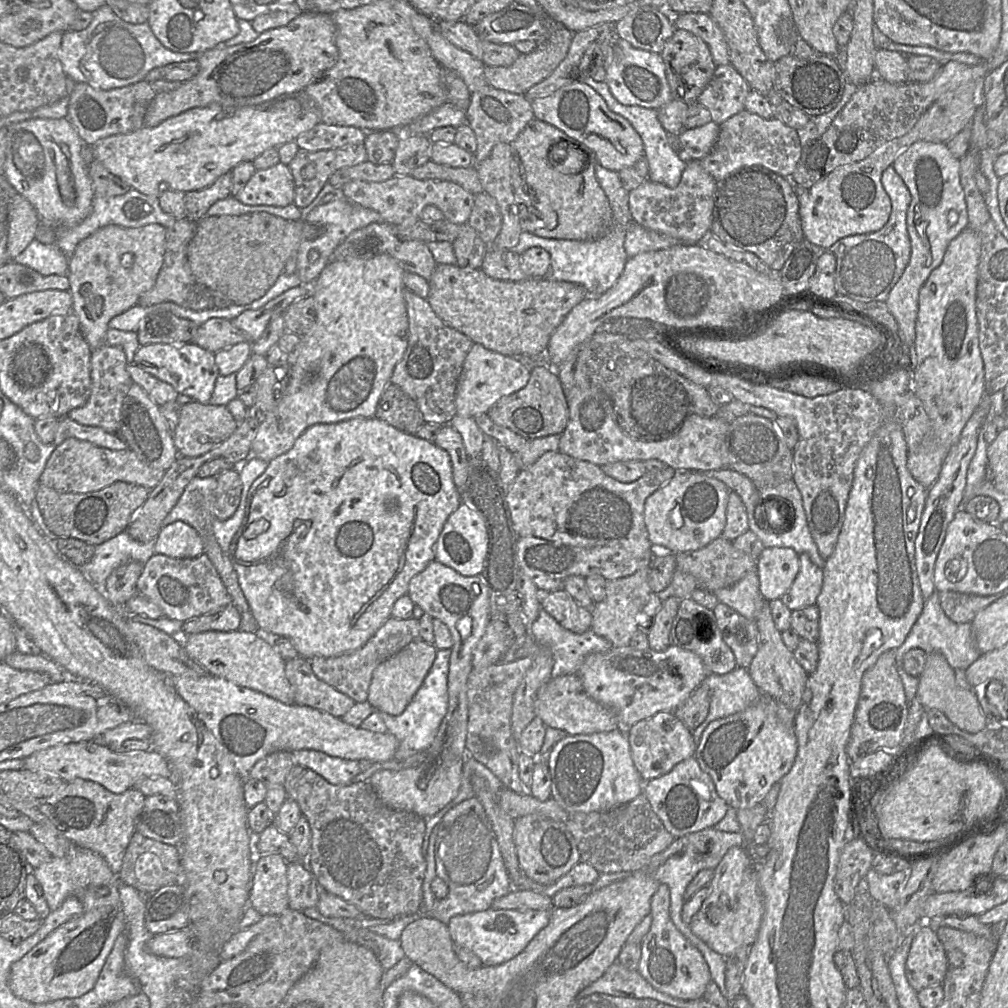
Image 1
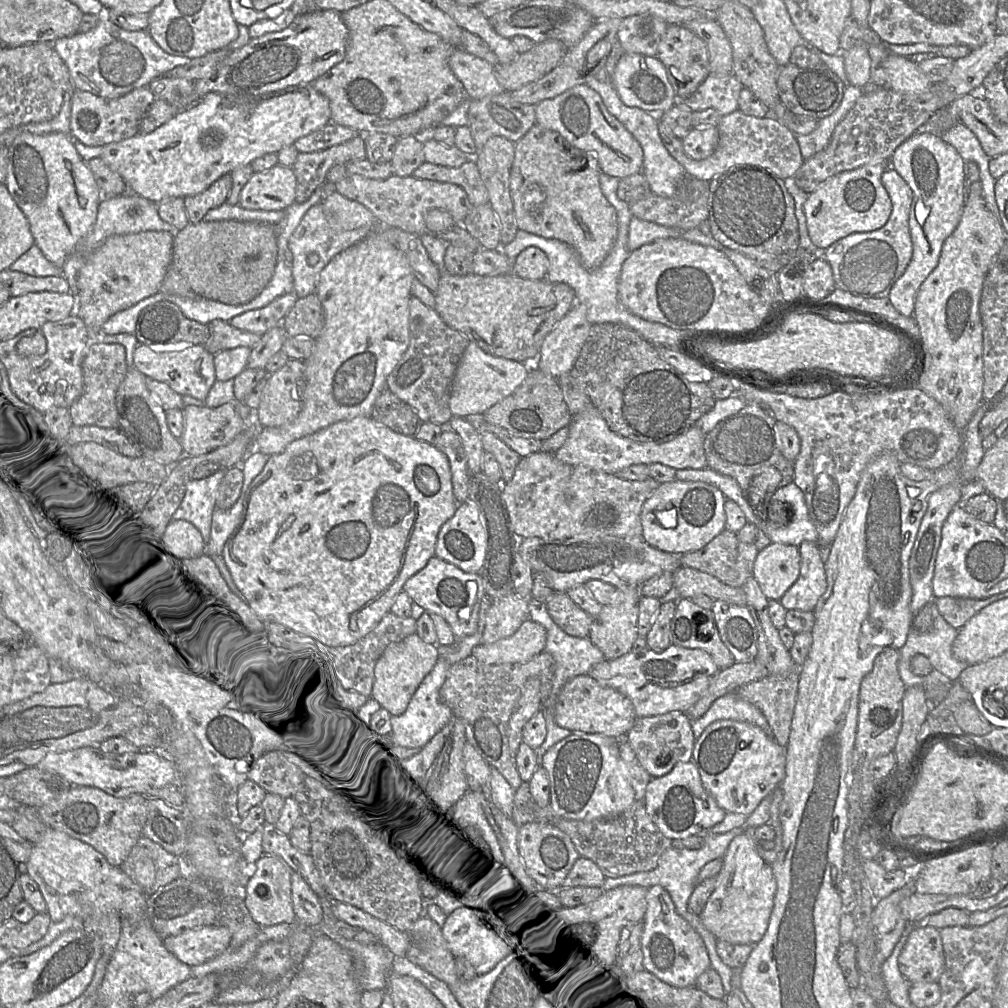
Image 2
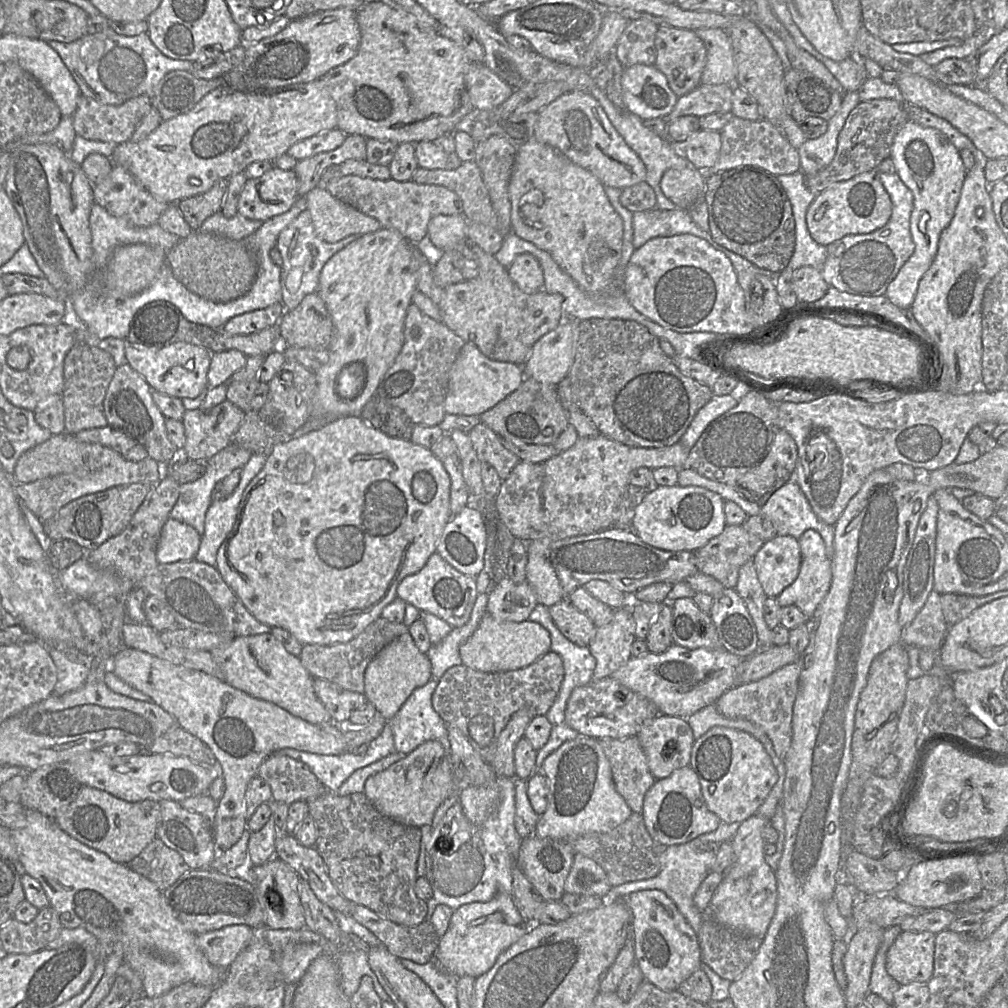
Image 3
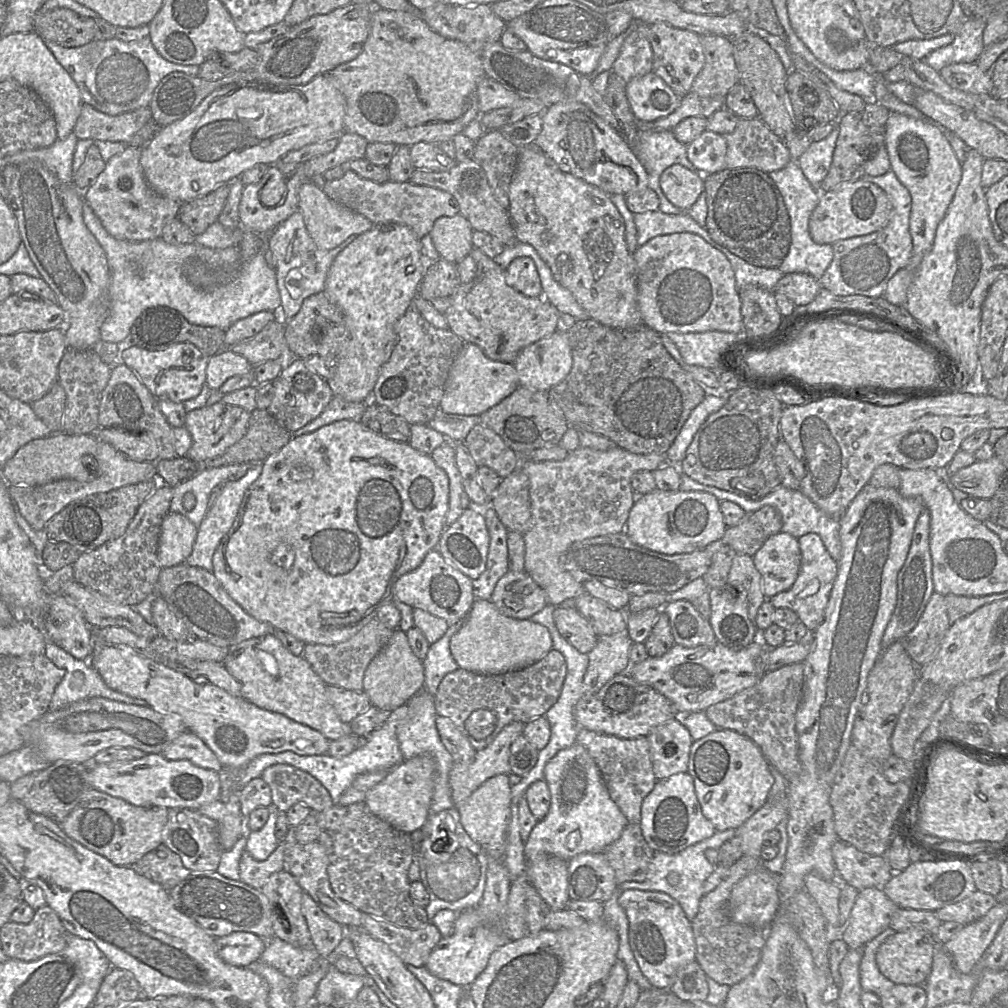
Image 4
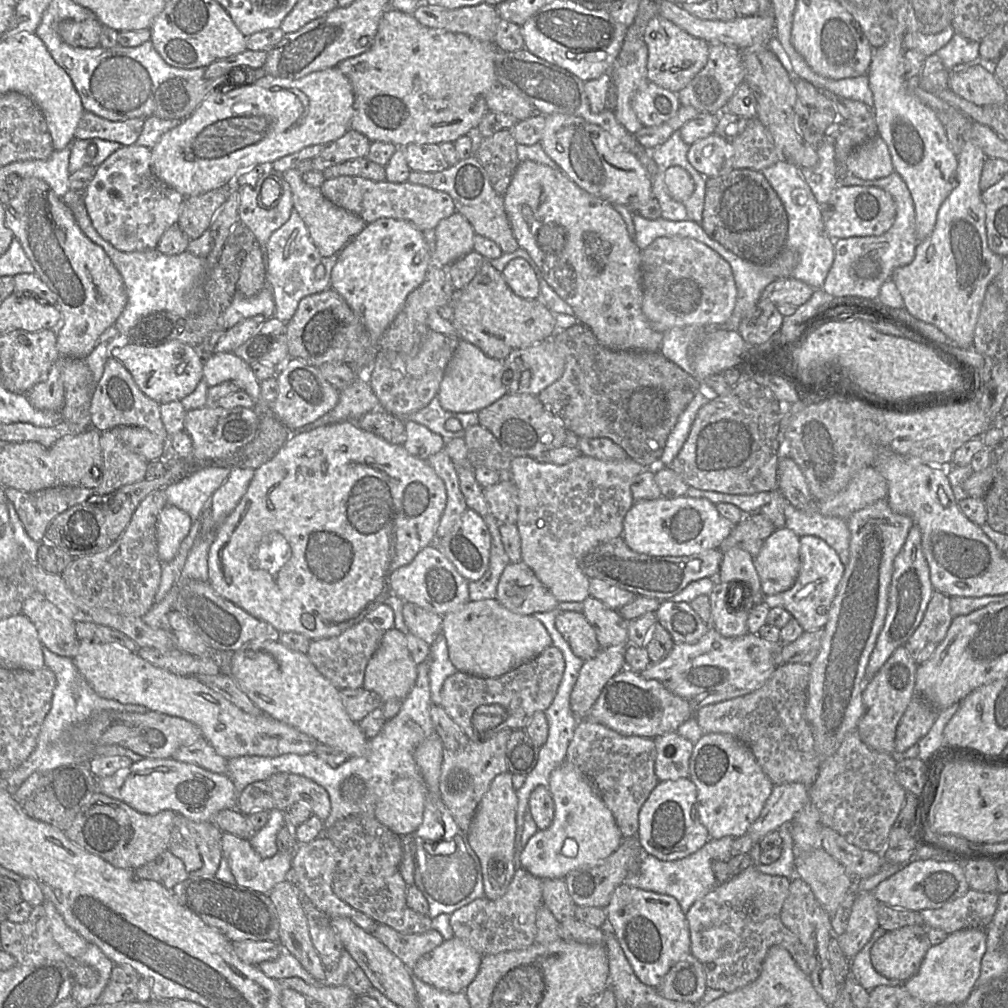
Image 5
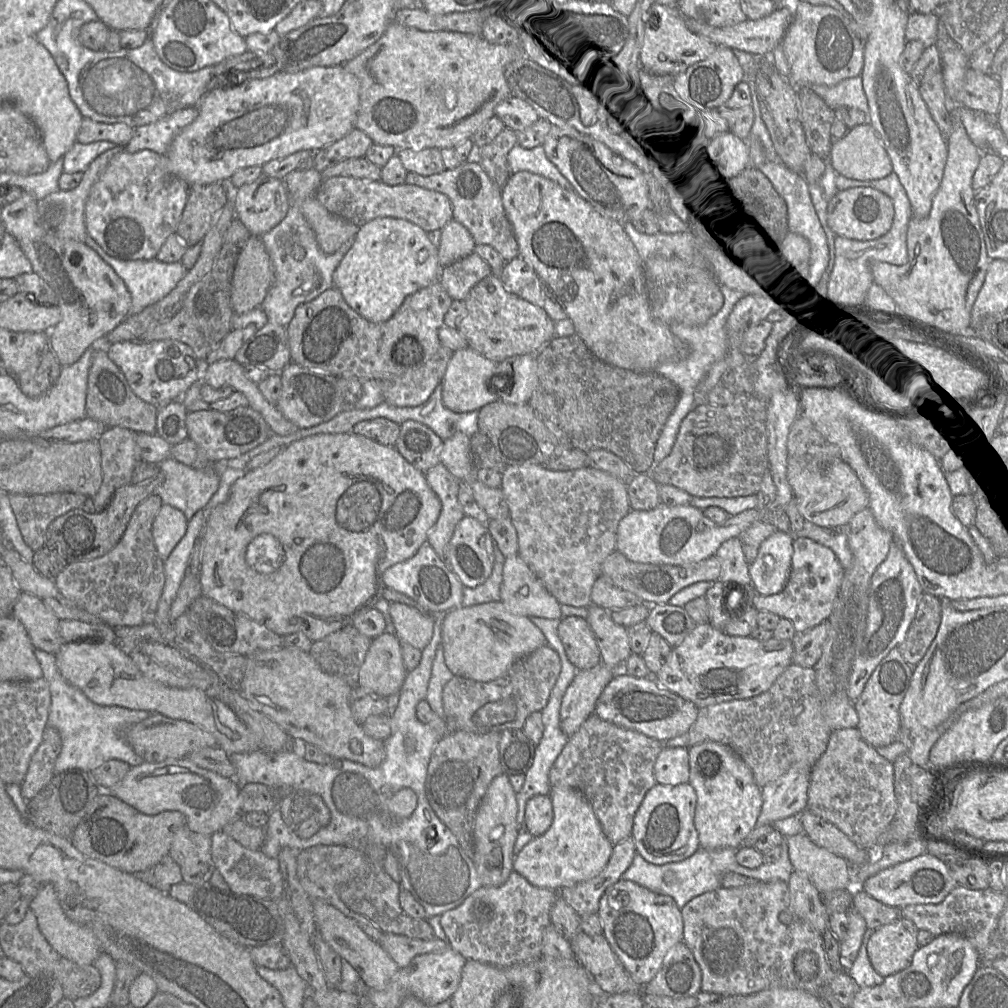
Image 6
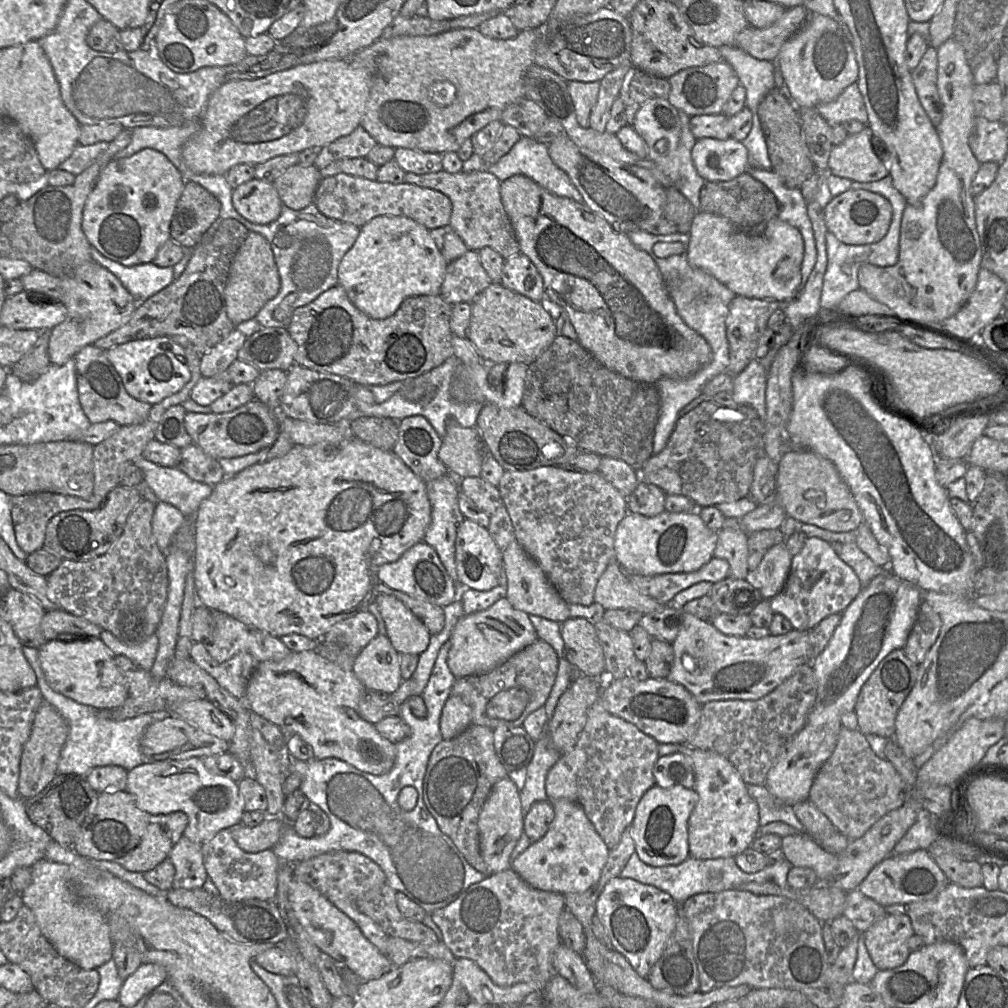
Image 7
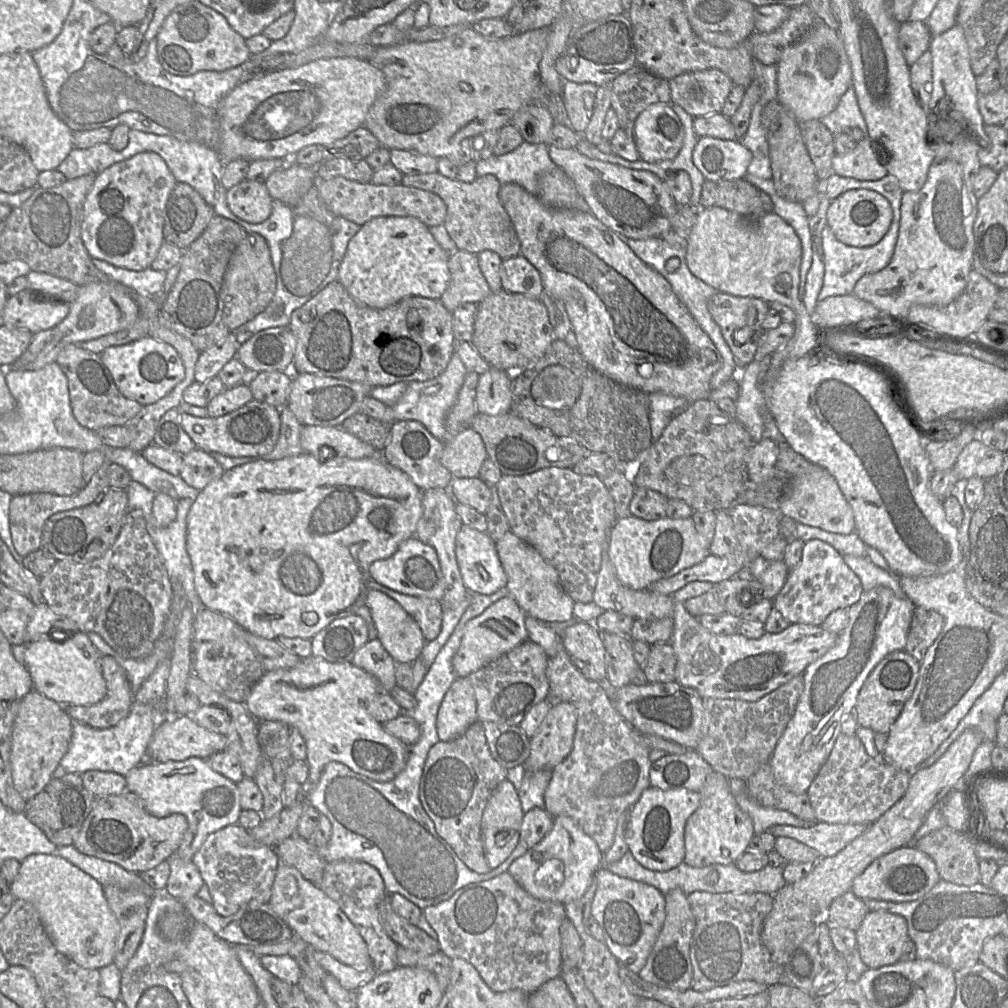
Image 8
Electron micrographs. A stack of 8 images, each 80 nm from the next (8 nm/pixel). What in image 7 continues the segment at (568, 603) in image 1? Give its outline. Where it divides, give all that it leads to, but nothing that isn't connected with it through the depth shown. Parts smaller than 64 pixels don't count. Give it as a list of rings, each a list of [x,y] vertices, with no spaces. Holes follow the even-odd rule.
[[[570,617],[560,627],[565,656],[579,674],[605,677],[604,654],[594,622]]]

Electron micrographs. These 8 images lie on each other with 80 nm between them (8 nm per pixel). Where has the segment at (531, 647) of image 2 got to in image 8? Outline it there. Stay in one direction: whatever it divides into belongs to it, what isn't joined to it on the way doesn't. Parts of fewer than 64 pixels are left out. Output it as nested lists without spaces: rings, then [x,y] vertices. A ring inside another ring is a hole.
[[[505,596],[486,608],[479,616],[469,620],[464,627],[460,646],[452,660],[455,675],[467,677],[528,640],[525,618],[525,612],[516,601],[511,596]]]

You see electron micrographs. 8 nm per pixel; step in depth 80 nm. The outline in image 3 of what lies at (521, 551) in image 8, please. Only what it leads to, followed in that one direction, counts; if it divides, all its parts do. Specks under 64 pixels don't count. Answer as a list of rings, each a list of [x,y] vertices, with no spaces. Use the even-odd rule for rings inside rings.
[[[505,577],[488,595],[487,613],[501,622],[523,622],[528,620],[538,604],[527,581],[515,583]]]

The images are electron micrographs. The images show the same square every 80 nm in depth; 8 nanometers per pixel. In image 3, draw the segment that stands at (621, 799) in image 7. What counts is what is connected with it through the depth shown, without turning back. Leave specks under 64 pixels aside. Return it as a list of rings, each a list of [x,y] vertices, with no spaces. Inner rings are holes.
[[[634,736],[599,741],[610,762],[617,791],[634,813],[642,813],[645,795],[656,779],[650,772],[638,738]]]

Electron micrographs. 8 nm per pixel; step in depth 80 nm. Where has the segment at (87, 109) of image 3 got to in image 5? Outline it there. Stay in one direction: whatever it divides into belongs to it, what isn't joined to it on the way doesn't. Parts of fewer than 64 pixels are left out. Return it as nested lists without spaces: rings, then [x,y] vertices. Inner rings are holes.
[[[84,110],[75,131],[75,139],[100,138],[115,141],[122,146],[134,144],[141,134],[146,118],[111,121]]]

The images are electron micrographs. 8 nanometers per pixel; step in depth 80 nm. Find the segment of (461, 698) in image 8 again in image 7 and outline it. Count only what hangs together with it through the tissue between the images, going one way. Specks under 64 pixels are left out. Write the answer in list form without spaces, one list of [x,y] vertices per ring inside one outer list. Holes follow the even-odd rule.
[[[450,695],[440,717],[440,732],[443,740],[450,740],[472,723],[472,709],[459,696]]]

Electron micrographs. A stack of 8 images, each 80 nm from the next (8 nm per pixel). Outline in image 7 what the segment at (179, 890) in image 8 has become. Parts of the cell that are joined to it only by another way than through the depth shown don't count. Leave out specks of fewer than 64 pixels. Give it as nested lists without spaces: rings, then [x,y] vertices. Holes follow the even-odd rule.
[[[182,837],[174,845],[168,859],[175,867],[172,889],[201,888],[208,878],[203,863],[202,844]]]

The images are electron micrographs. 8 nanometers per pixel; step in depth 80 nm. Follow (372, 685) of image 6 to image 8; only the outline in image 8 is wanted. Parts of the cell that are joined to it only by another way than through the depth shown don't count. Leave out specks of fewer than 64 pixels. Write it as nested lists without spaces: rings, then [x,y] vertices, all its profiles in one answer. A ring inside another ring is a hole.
[[[378,638],[368,641],[354,655],[351,663],[374,676],[383,691],[396,686],[396,662]]]

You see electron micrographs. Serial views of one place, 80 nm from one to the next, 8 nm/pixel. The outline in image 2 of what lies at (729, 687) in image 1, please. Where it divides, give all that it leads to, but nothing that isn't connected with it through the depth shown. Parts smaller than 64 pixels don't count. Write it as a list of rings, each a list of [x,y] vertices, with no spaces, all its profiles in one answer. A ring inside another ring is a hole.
[[[736,691],[716,699],[703,716],[691,722],[695,741],[708,725],[718,720],[746,722],[771,735],[771,729],[762,712],[753,704],[742,699]]]

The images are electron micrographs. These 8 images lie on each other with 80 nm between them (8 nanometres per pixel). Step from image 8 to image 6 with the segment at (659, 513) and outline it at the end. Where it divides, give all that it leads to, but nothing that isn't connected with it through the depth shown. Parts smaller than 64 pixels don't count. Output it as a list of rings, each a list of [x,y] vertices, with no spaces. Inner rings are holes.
[[[650,473],[636,474],[627,484],[627,493],[631,510],[648,511],[661,503],[659,485]]]

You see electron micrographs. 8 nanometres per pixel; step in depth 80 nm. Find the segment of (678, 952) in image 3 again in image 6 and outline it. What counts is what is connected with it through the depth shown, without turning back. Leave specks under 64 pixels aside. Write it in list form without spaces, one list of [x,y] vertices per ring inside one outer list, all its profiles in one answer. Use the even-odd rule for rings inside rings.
[[[621,879],[605,891],[597,914],[603,922],[606,939],[633,979],[641,985],[652,981],[661,969],[669,950],[683,941],[682,910],[675,900],[630,880]]]

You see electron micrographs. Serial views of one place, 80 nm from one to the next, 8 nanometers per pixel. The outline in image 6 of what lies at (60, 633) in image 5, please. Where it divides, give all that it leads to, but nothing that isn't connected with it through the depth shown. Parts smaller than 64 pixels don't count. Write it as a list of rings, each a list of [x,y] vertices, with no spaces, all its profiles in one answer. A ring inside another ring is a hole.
[[[21,592],[11,616],[24,625],[36,649],[56,654],[65,643],[58,630],[60,619],[37,596]]]

